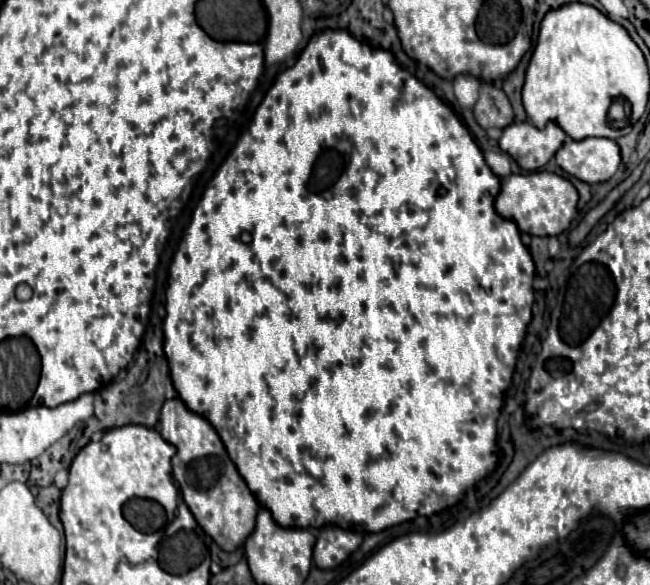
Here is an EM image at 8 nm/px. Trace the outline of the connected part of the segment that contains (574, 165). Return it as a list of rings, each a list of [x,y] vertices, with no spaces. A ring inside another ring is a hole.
[[[566,139],[556,151],[556,163],[584,183],[608,181],[620,167],[620,147],[612,139]]]

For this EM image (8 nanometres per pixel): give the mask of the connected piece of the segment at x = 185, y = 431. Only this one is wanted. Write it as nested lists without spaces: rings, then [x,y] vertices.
[[[170,399],[162,407],[160,435],[176,447],[176,455],[172,457],[172,477],[180,485],[186,505],[204,533],[210,535],[222,551],[234,551],[244,545],[256,527],[256,513],[260,505],[240,477],[236,465],[230,461],[214,427],[204,417],[192,413],[180,399]]]

